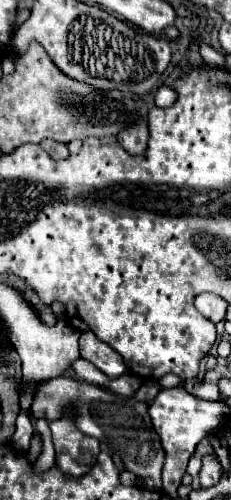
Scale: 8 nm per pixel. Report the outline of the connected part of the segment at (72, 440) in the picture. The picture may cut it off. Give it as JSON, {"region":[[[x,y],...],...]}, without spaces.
{"region":[[[70,416],[50,422],[50,430],[56,448],[56,466],[72,478],[90,472],[100,452],[98,442],[90,436],[84,436]]]}

